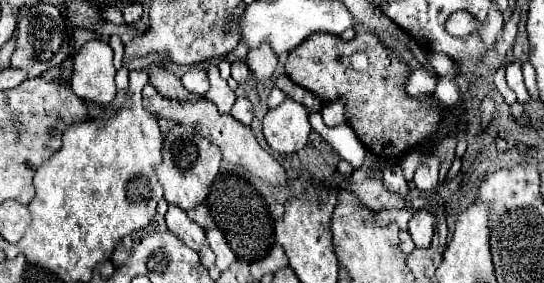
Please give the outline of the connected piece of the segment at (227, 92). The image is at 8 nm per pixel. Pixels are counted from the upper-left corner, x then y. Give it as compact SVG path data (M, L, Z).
M212 65L212 67L208 69L208 79L210 79L210 91L208 91L206 99L214 101L214 103L218 105L218 111L220 111L220 113L228 113L228 111L232 109L234 101L236 101L234 91L232 91L232 89L228 87L228 83L220 77L216 65Z

